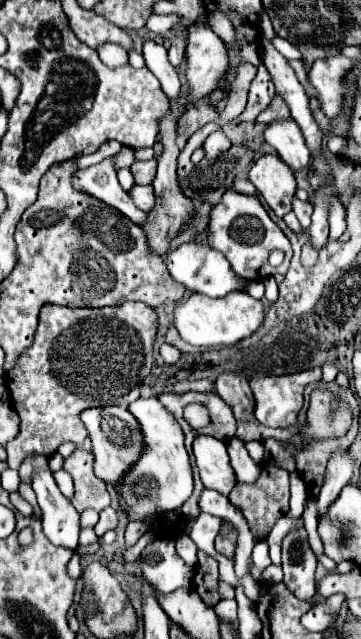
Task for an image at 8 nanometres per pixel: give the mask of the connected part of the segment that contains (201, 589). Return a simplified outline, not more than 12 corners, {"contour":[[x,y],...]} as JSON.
{"contour":[[199,550],[193,588],[215,606],[217,594],[217,560]]}

